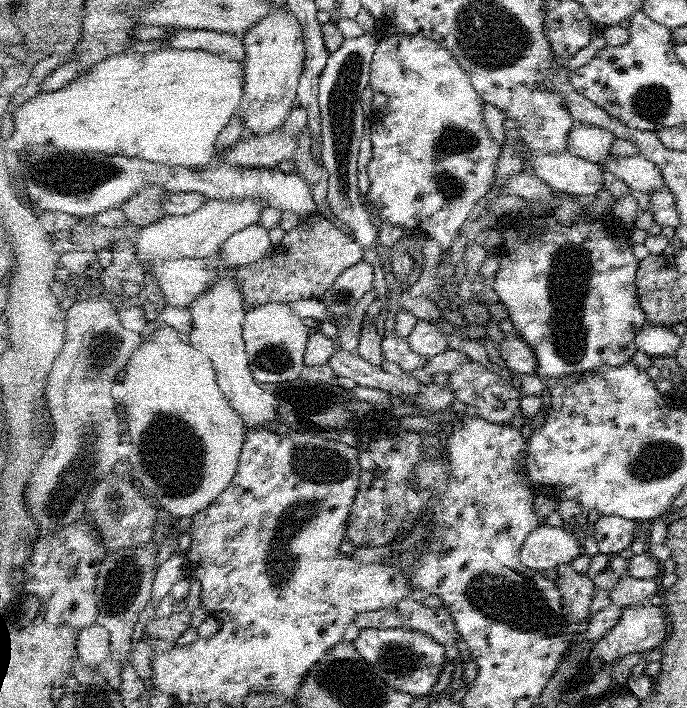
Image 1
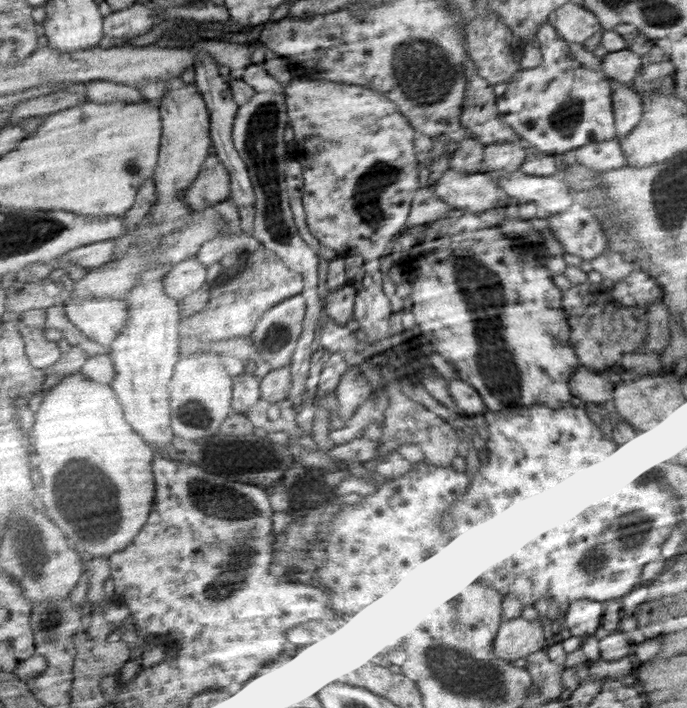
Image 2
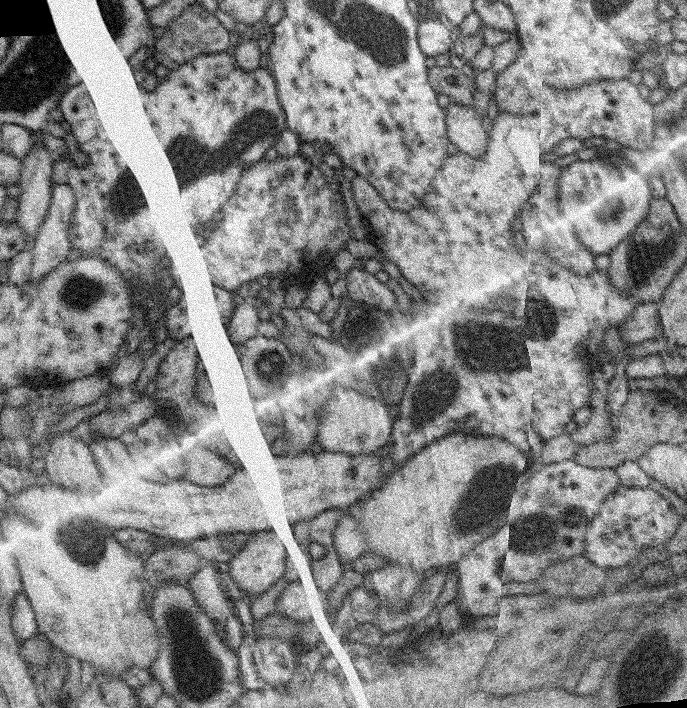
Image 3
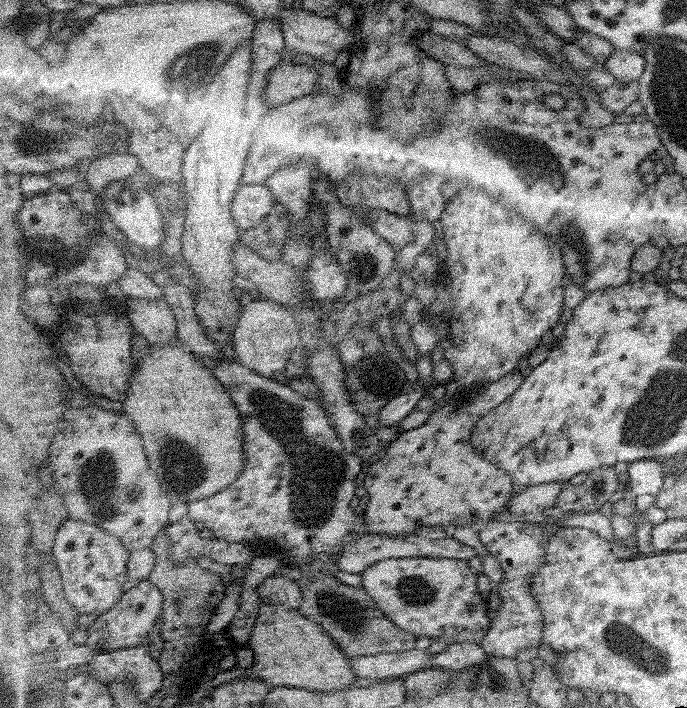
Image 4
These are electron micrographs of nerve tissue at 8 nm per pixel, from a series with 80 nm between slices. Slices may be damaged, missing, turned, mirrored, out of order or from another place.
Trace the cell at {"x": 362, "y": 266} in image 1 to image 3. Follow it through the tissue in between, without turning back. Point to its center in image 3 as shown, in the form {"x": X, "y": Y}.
{"x": 253, "y": 365}

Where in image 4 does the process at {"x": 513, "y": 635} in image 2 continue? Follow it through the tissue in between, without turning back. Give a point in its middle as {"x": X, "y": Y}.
{"x": 533, "y": 499}

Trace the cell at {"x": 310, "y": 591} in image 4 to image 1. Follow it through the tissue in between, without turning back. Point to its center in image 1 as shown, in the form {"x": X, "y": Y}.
{"x": 343, "y": 696}

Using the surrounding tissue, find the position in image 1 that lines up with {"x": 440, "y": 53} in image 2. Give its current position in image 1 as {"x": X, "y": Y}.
{"x": 503, "y": 14}

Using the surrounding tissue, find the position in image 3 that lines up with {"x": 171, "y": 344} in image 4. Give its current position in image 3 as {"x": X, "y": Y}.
{"x": 375, "y": 521}

